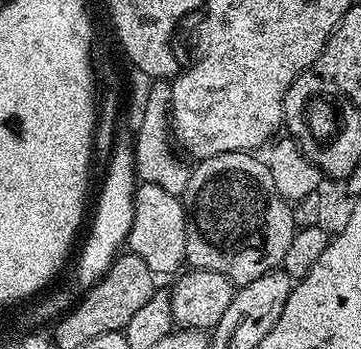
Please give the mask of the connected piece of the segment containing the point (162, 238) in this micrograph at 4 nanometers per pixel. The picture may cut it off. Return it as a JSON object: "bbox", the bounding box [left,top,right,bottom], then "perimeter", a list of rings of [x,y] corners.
{"bbox":[127,183,187,277],"perimeter":[[[138,183],[134,194],[134,221],[131,222],[127,248],[143,258],[143,262],[147,262],[158,277],[172,277],[180,273],[186,263],[187,250],[187,222],[182,197],[167,194],[167,190],[154,184]]]}

